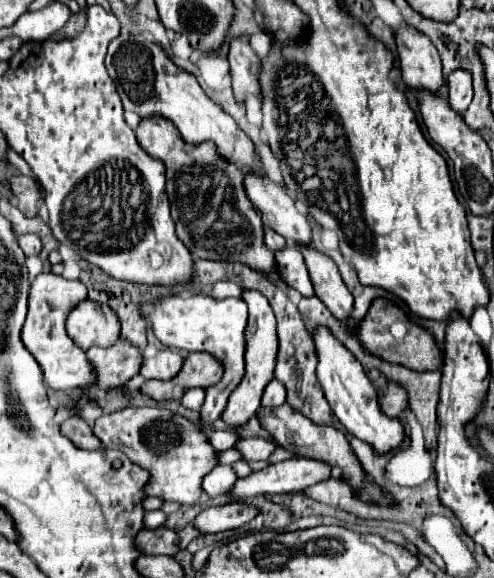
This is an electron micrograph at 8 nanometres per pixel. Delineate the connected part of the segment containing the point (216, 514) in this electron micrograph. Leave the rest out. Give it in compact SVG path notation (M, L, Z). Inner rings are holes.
M228 503L222 507L208 507L194 519L194 529L200 533L218 533L242 527L254 519L258 511L248 503Z

